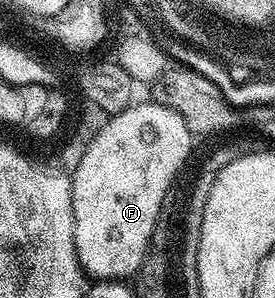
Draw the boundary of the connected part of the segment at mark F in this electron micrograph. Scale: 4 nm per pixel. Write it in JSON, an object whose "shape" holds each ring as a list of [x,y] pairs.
{"shape":[[[134,103],[106,119],[72,176],[73,241],[81,267],[90,277],[124,281],[123,273],[137,266],[161,193],[187,148],[188,137],[181,120],[163,108],[140,108]]]}

